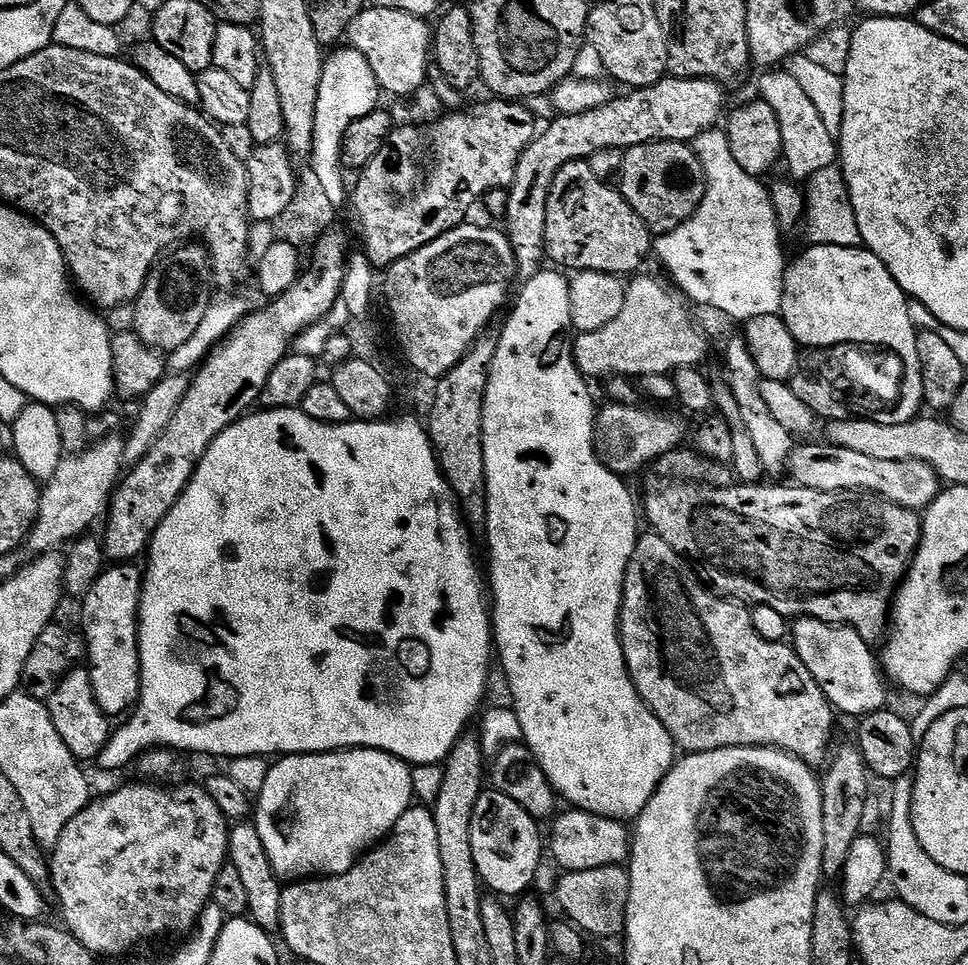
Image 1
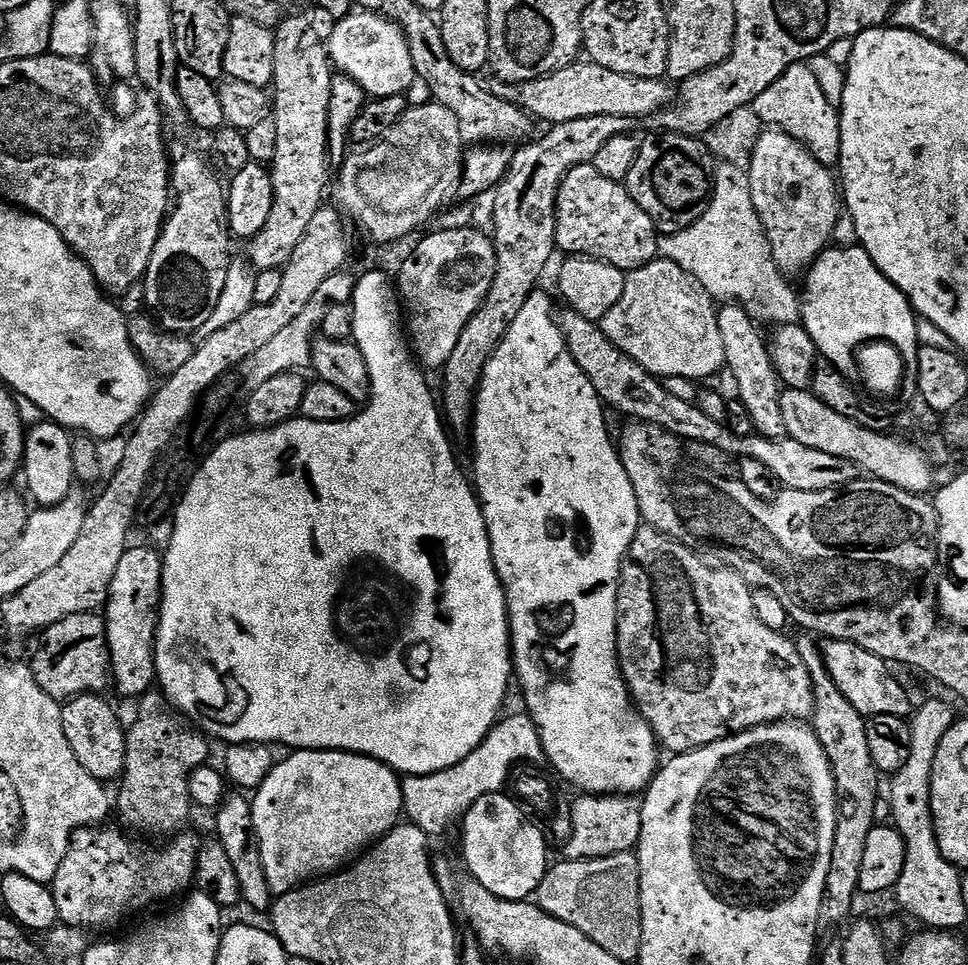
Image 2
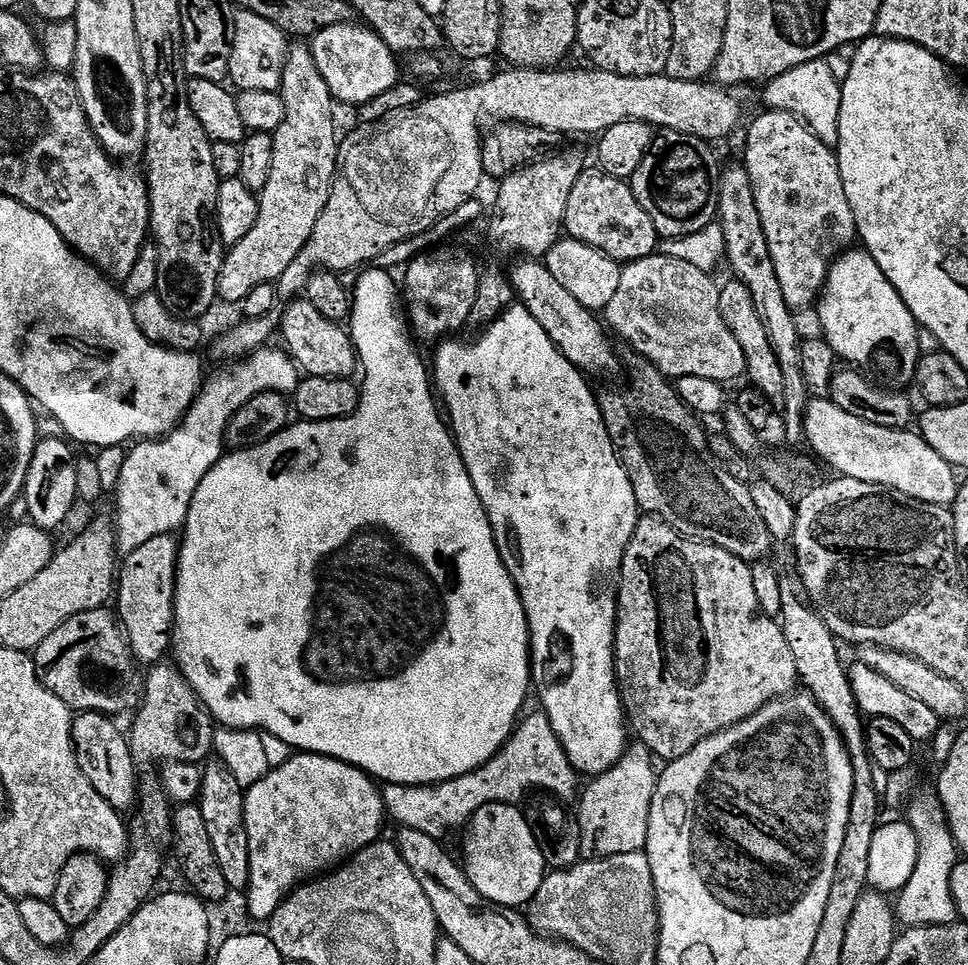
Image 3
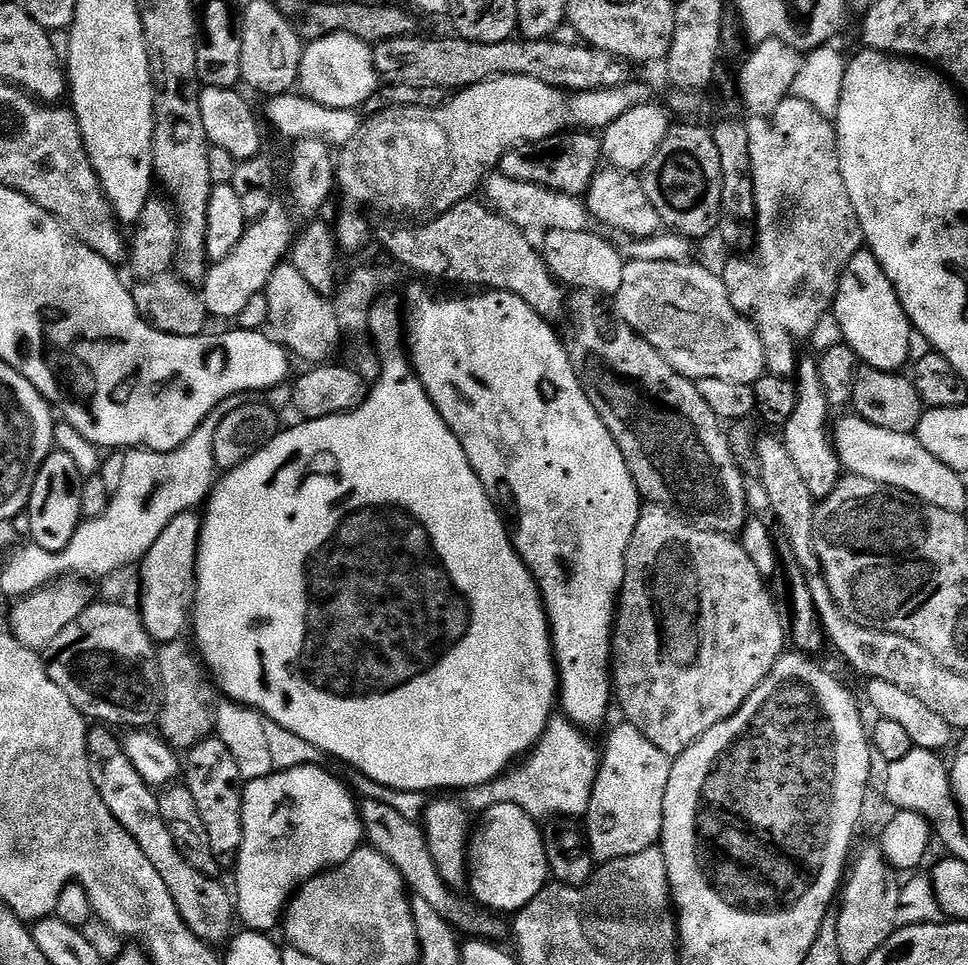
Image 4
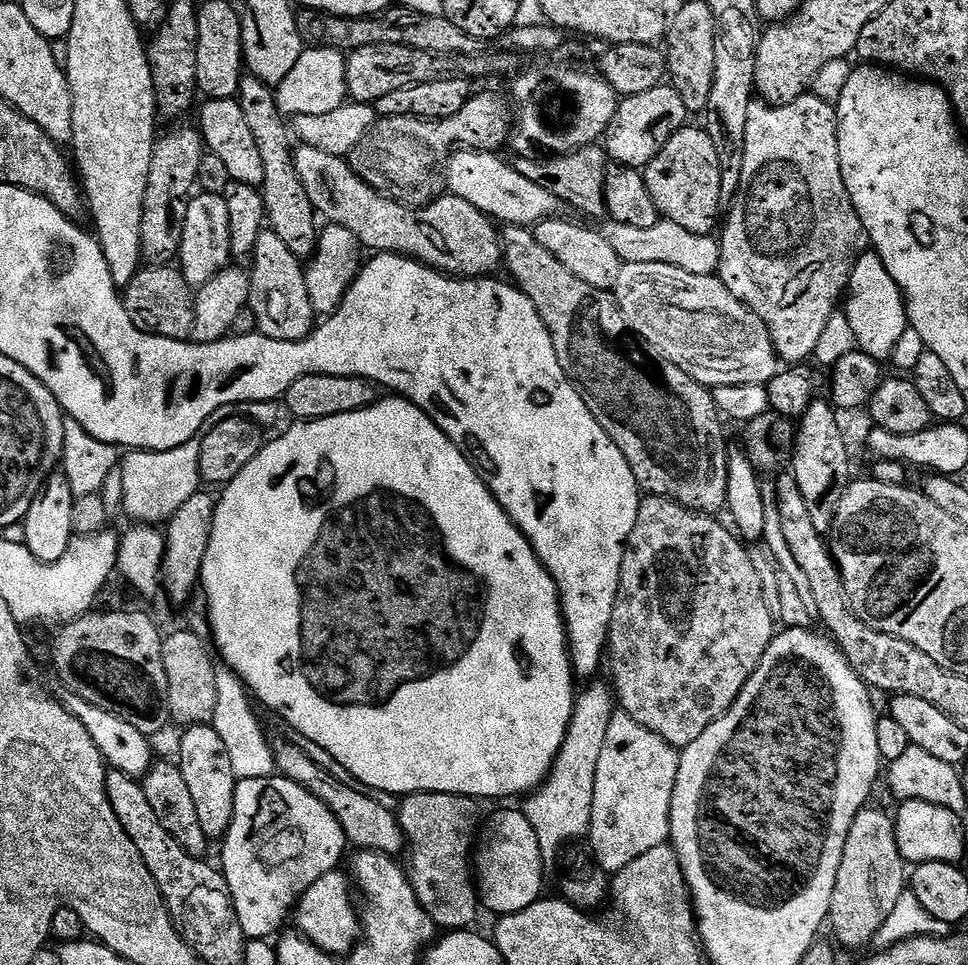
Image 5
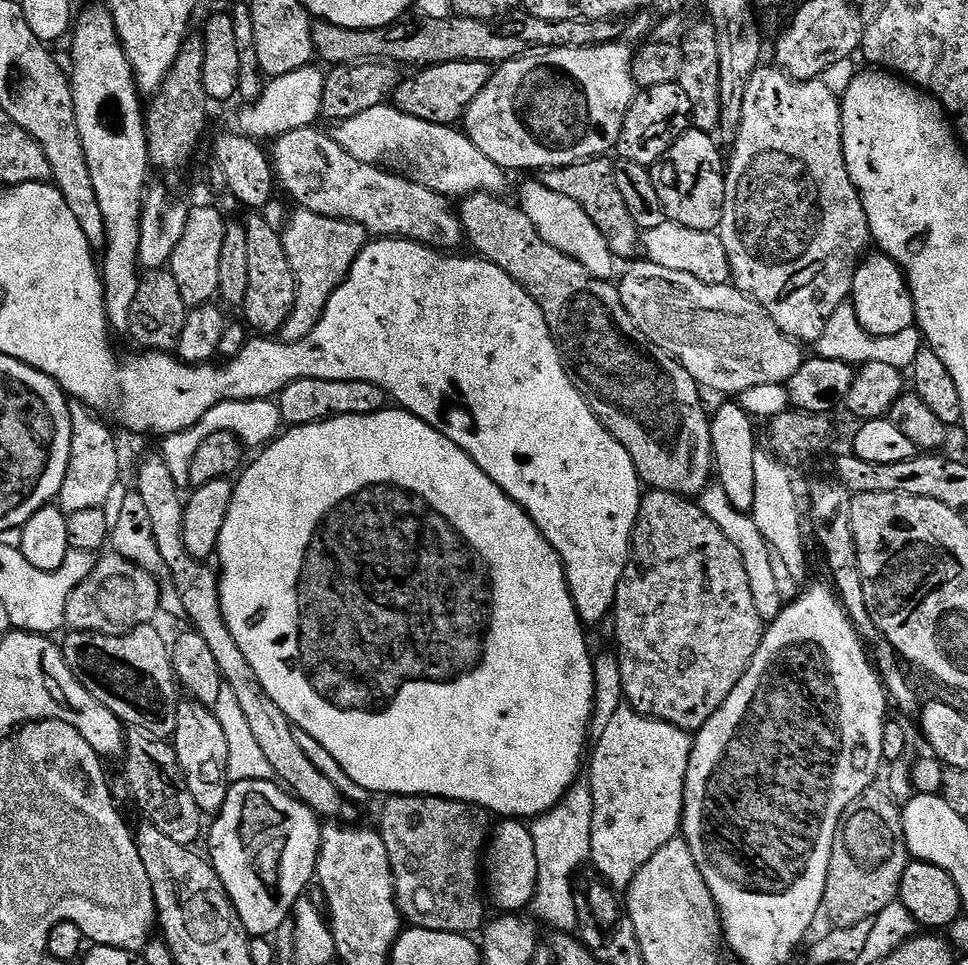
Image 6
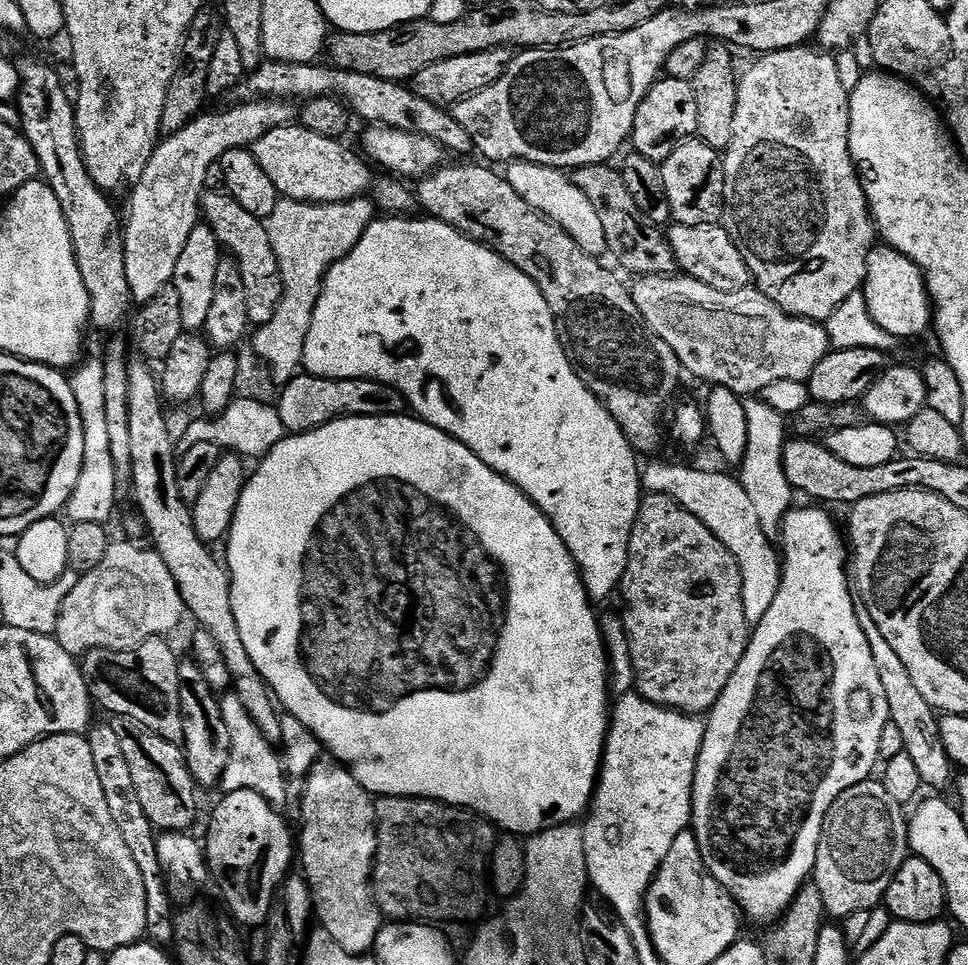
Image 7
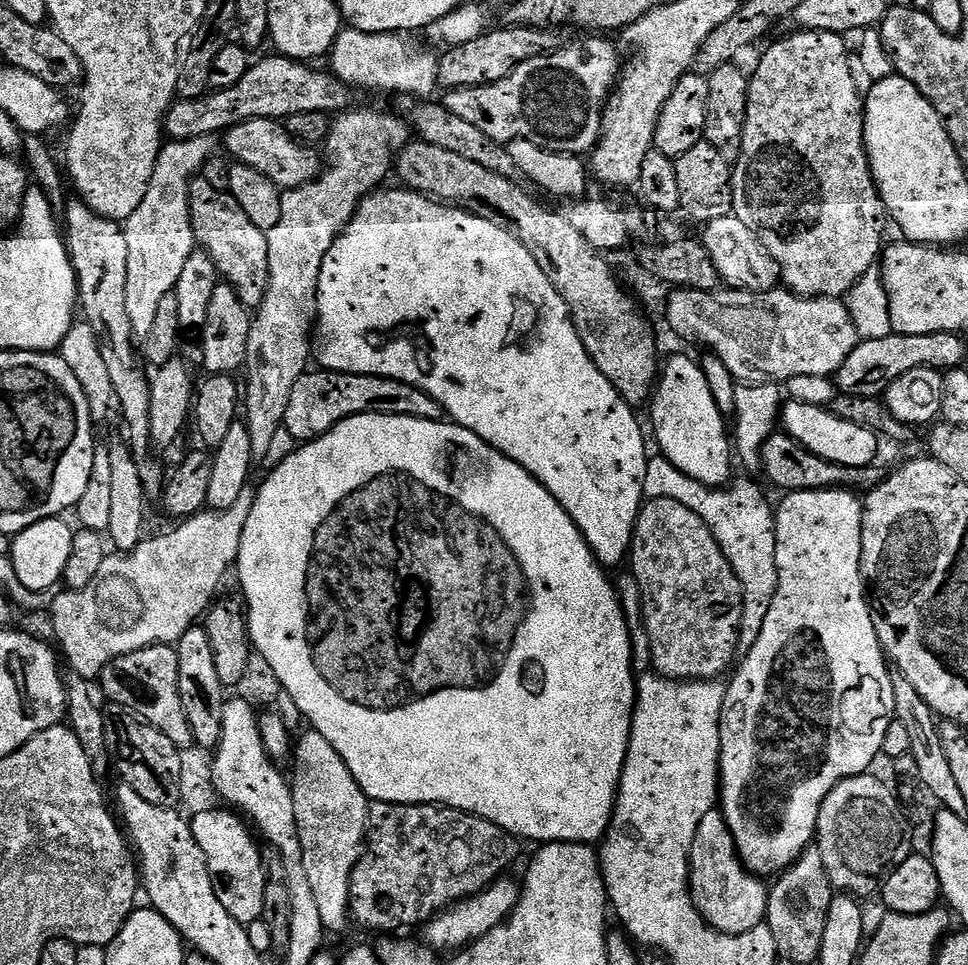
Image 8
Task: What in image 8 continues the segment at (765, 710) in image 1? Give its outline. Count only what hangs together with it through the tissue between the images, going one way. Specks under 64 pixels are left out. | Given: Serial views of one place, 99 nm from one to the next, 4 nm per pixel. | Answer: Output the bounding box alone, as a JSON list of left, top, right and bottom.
[630,498,744,681]

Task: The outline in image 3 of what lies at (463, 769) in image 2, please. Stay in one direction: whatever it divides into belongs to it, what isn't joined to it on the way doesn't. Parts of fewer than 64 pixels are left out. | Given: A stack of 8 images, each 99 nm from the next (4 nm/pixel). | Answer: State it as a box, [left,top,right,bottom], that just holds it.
[382,710,581,838]

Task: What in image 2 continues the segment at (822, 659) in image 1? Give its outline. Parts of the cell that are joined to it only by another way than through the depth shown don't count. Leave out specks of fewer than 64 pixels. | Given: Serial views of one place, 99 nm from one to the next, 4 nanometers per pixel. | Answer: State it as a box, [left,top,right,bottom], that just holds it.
[822,639,914,717]

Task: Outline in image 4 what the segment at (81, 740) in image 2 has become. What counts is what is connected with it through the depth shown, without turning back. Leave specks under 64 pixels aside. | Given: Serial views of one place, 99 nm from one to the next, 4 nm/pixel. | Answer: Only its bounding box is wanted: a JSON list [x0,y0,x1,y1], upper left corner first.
[88,726,234,946]

